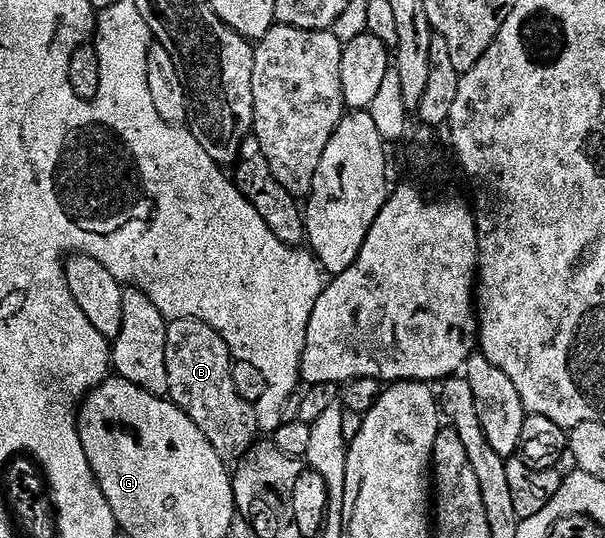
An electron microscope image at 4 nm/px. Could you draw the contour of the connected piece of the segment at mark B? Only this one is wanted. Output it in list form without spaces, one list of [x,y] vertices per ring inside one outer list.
[[[181,319],[168,324],[165,367],[169,371],[170,400],[201,427],[201,435],[209,439],[213,451],[217,451],[224,463],[242,461],[260,436],[254,404],[241,399],[237,387],[233,387],[232,364],[231,348],[213,327],[197,319]]]

